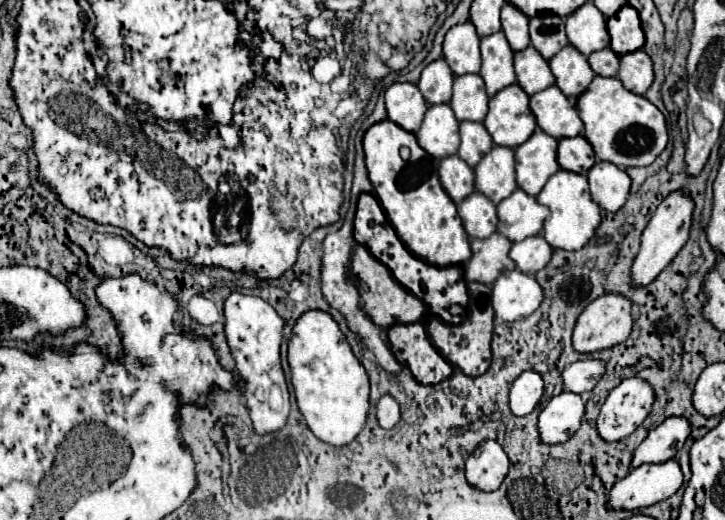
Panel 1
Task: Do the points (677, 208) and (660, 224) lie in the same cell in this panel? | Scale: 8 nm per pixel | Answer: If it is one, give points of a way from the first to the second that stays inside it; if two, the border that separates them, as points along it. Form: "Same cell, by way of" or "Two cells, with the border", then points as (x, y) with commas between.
Same cell, by way of (673, 221)

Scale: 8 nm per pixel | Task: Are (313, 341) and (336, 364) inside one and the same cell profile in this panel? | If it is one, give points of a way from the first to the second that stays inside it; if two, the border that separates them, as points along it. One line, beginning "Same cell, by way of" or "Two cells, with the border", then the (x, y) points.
Same cell, by way of (328, 346)

